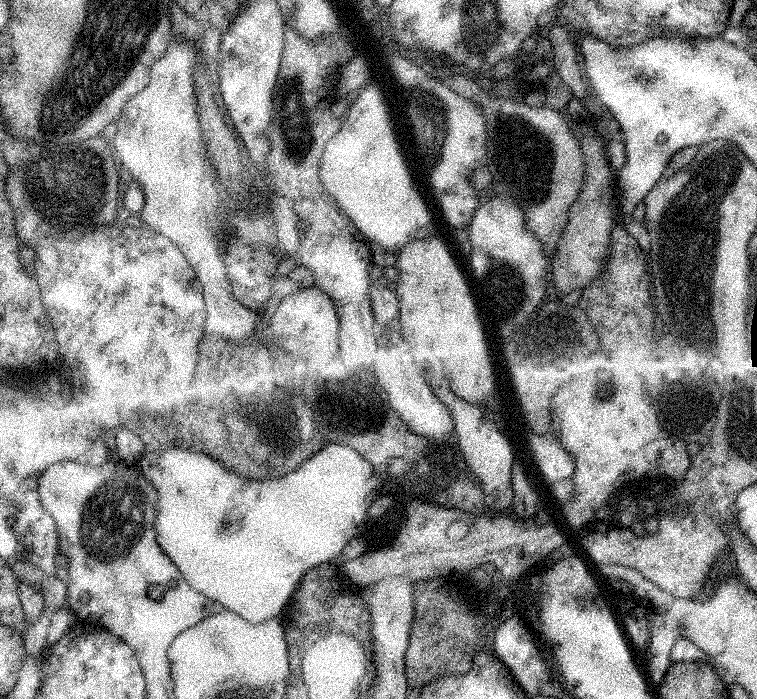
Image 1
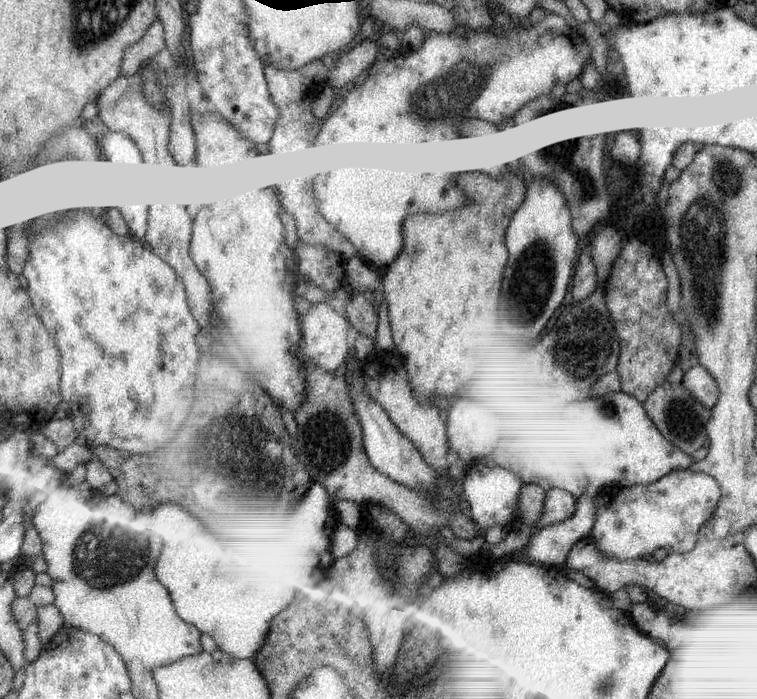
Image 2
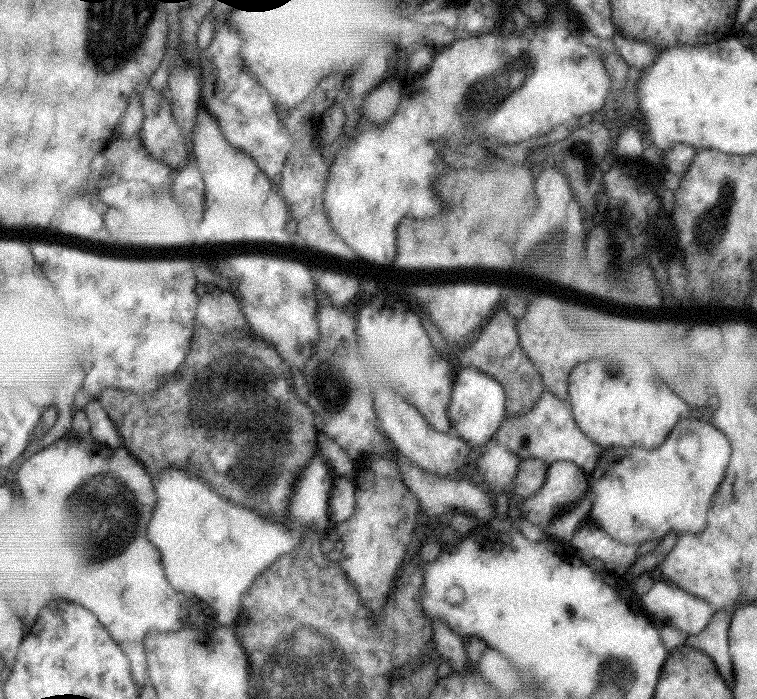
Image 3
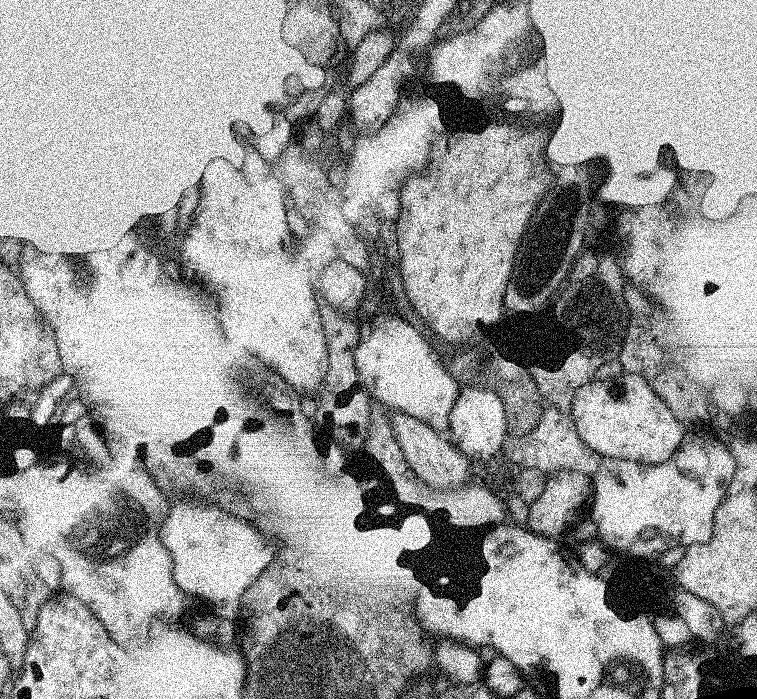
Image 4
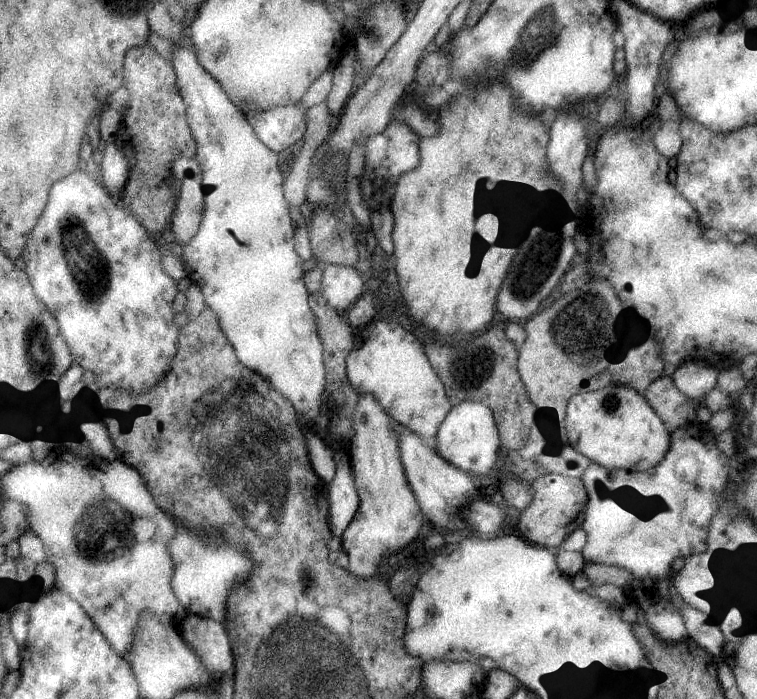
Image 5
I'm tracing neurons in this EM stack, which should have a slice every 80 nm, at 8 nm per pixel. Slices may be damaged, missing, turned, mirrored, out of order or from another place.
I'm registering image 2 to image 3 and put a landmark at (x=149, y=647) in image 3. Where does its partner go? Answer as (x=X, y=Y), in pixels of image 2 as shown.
(x=157, y=670)

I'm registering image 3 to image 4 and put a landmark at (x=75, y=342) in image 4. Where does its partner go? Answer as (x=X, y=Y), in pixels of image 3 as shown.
(x=83, y=317)

